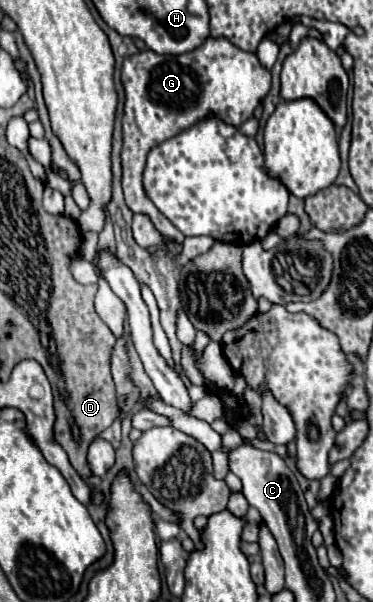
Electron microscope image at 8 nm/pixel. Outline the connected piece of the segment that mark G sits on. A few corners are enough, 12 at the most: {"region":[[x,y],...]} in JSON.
{"region":[[228,38],[122,66],[122,188],[184,234],[142,186],[148,152],[208,116],[238,128],[270,72]]}

